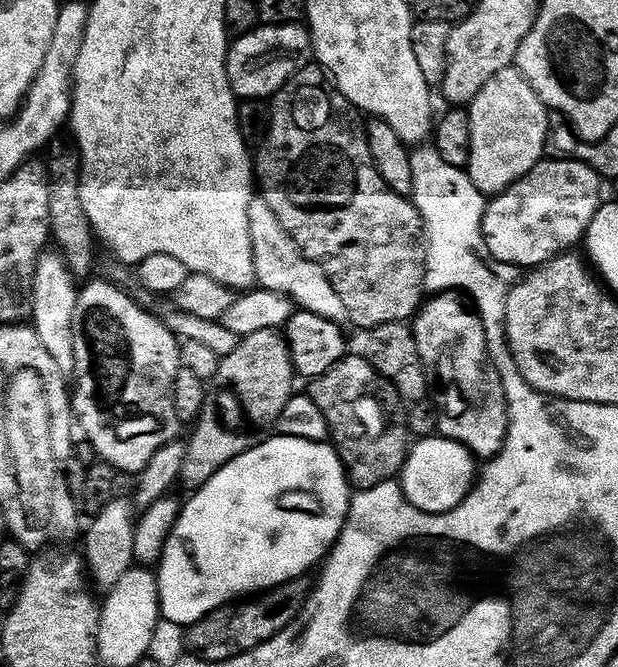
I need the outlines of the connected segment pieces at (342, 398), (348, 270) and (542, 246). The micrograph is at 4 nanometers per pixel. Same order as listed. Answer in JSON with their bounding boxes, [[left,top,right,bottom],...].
[[306,354,410,490],[254,62,426,330],[483,156,602,268]]

